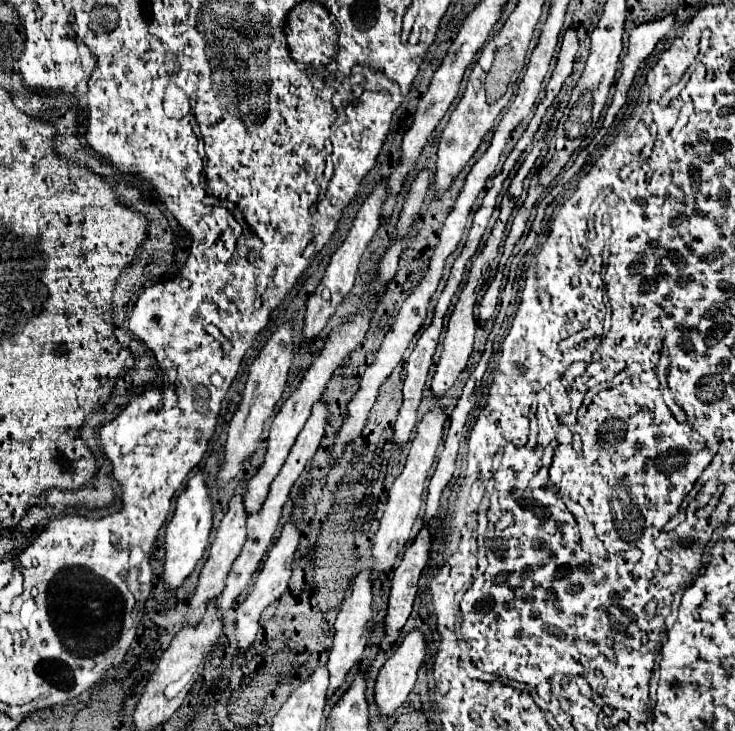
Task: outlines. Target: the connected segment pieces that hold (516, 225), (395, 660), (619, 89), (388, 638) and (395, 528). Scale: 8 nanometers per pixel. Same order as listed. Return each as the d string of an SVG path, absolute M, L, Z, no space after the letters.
M520 207L515 219L512 222L510 234L508 234L507 239L504 244L502 256L500 258L500 263L498 266L498 272L503 272L503 277L505 277L504 269L508 259L512 256L513 249L518 242L518 240L525 234L527 228L526 222L530 216L529 211L525 207Z
M409 631L387 663L381 667L375 683L375 701L381 715L391 715L403 705L409 691L415 687L417 671L427 655L427 639L423 631Z
M669 13L661 19L655 21L647 21L637 25L631 31L629 37L629 49L625 53L625 59L621 63L621 77L615 83L615 115L617 111L623 107L623 103L627 101L627 89L633 83L635 71L639 69L639 63L649 57L649 53L655 49L657 41L675 25L675 13Z
M423 525L413 545L405 551L401 565L395 569L391 595L389 595L389 611L385 617L387 635L381 639L383 651L387 651L395 643L395 639L399 637L399 631L403 629L411 613L411 607L417 595L419 575L429 561L429 551L431 551L431 529L429 525Z
M441 407L427 411L425 417L417 425L417 433L415 433L415 439L411 443L411 451L409 451L407 461L405 461L405 469L401 471L401 475L395 479L395 483L389 489L389 501L385 505L385 513L381 517L379 531L373 539L373 557L375 557L375 567L371 573L373 579L381 571L389 571L393 567L399 551L405 547L405 543L411 537L411 529L413 529L417 515L419 515L419 509L421 509L425 481L429 477L429 469L435 461L435 451L437 451L441 437L443 437L443 425L445 425L445 411Z

